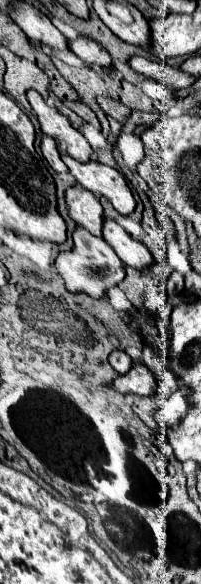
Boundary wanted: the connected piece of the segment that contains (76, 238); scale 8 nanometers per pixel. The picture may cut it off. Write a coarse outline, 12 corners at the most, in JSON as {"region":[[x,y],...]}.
{"region":[[81,226],[55,270],[73,294],[105,298],[125,278],[119,256]]}

